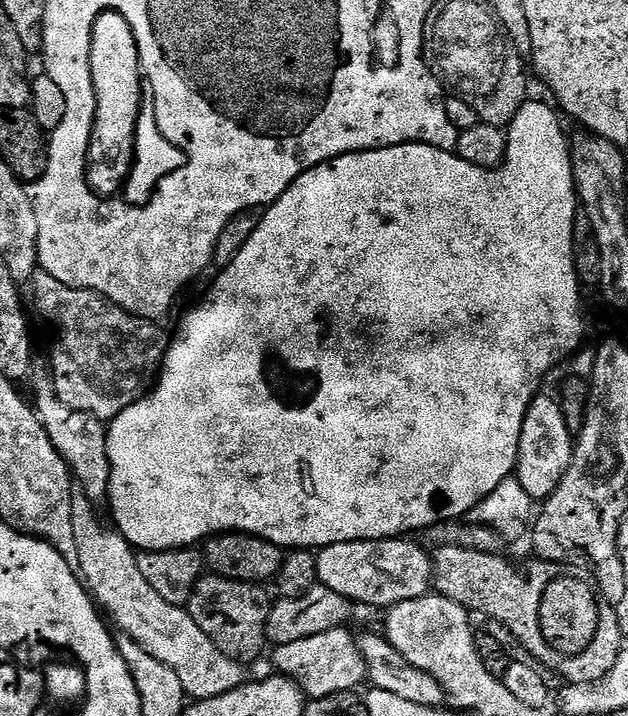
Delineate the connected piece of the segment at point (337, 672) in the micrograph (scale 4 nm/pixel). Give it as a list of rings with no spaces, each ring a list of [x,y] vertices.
[[[347,627],[314,634],[314,638],[298,638],[298,642],[281,644],[275,649],[272,664],[277,673],[287,676],[304,691],[305,697],[317,700],[330,694],[350,692],[365,683],[368,667],[360,653],[357,637],[348,633]]]

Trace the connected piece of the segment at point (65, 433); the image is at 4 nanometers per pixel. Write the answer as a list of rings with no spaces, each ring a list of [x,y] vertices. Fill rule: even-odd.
[[[37,367],[30,377],[31,384],[32,392],[36,395],[36,417],[42,422],[50,442],[54,442],[54,450],[58,450],[58,454],[62,454],[62,458],[68,463],[68,471],[71,472],[79,491],[93,502],[107,501],[112,467],[108,457],[108,429],[105,421],[89,412],[79,412],[66,406],[66,402],[58,398],[56,383],[52,381],[51,367]]]

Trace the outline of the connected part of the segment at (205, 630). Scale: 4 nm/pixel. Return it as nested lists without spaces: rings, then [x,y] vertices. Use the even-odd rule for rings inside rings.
[[[205,574],[196,583],[196,588],[188,600],[186,610],[194,618],[194,622],[198,622],[202,634],[206,634],[206,638],[210,638],[210,642],[214,642],[214,646],[218,646],[218,650],[222,650],[222,654],[226,654],[226,658],[234,658],[239,664],[248,666],[251,665],[251,660],[256,660],[263,654],[264,648],[266,649],[268,644],[266,622],[273,601],[268,600],[266,589],[267,587],[258,584],[247,584],[241,580],[231,580],[225,576]]]

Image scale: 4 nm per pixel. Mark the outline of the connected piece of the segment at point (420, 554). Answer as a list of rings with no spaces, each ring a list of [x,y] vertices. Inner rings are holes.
[[[415,539],[359,540],[321,548],[316,552],[318,581],[347,600],[361,600],[381,610],[392,608],[398,602],[427,596],[434,580],[434,560],[430,552],[412,540]]]

